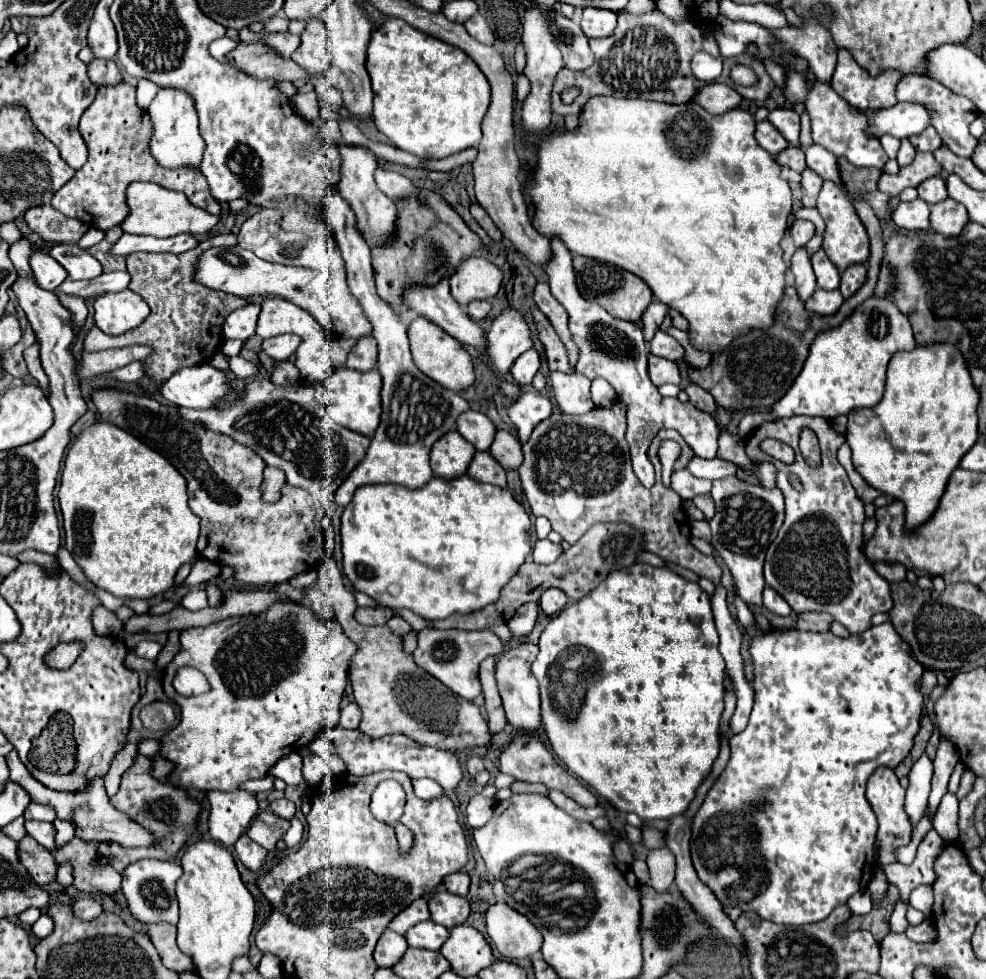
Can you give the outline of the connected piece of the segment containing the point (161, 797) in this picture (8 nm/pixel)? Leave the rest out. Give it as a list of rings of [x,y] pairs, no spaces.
[[[137,755],[133,765],[123,773],[119,793],[111,797],[111,803],[113,803],[115,809],[127,813],[133,821],[137,821],[139,825],[149,829],[159,839],[159,845],[151,847],[151,849],[127,849],[127,847],[117,847],[117,843],[109,843],[111,853],[113,853],[111,865],[119,873],[129,863],[133,863],[141,857],[171,857],[171,859],[175,859],[179,855],[179,851],[195,835],[199,815],[201,815],[199,799],[189,797],[189,793],[179,789],[179,787],[171,787],[171,785],[157,781],[149,771],[149,757],[145,757],[145,755]]]

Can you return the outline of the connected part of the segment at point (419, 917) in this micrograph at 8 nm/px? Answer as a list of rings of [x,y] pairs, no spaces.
[[[421,897],[421,899],[417,899],[417,901],[413,901],[405,911],[401,911],[401,913],[389,923],[389,927],[391,927],[395,933],[405,935],[409,927],[413,927],[413,925],[417,925],[417,923],[421,923],[421,921],[425,921],[425,919],[429,919],[429,909],[427,909],[427,901]]]

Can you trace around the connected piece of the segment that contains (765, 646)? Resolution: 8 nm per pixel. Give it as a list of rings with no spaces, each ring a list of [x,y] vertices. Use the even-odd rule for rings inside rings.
[[[891,623],[869,627],[865,633],[849,635],[847,639],[835,637],[833,633],[811,633],[811,631],[765,633],[763,637],[755,637],[755,641],[749,647],[749,653],[755,665],[755,683],[753,683],[755,705],[753,705],[747,729],[729,739],[731,759],[725,771],[721,773],[721,777],[717,779],[717,783],[709,789],[701,809],[695,813],[693,837],[691,837],[693,865],[695,865],[699,879],[705,885],[709,885],[709,889],[715,893],[715,897],[721,903],[735,905],[741,911],[755,911],[759,917],[769,919],[773,923],[783,923],[783,925],[817,923],[817,921],[827,919],[829,913],[837,905],[847,903],[851,895],[865,889],[873,877],[873,871],[877,867],[877,859],[875,859],[877,819],[875,819],[875,813],[869,801],[865,799],[865,783],[877,767],[885,765],[885,767],[895,769],[911,751],[913,739],[919,733],[919,719],[921,719],[921,709],[923,709],[923,699],[925,699],[919,687],[925,669],[913,659],[907,641],[903,641],[899,633],[895,633]],[[733,805],[743,805],[741,815],[731,815],[731,813],[721,811],[721,807],[733,807]]]

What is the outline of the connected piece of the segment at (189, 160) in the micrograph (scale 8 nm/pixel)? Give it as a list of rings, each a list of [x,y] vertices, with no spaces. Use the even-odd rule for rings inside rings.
[[[159,89],[153,103],[149,105],[149,117],[153,125],[153,135],[149,141],[151,155],[159,165],[167,169],[195,169],[199,171],[199,161],[203,161],[203,137],[197,127],[197,113],[191,97],[181,89]]]

